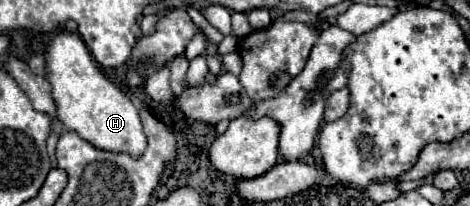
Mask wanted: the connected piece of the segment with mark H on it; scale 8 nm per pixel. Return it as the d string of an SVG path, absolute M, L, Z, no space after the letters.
M57 33L47 47L47 81L53 87L53 99L57 103L57 117L81 139L89 141L101 151L127 153L131 157L141 157L147 149L147 137L143 133L143 123L139 109L131 99L113 85L93 61L85 41L77 33Z

